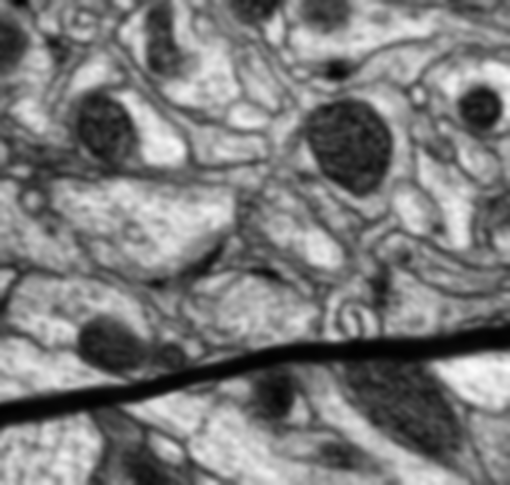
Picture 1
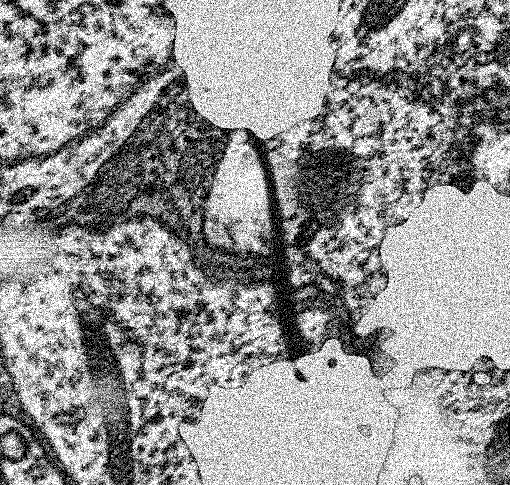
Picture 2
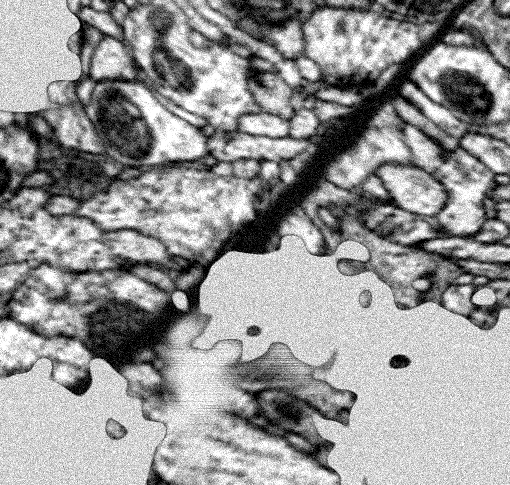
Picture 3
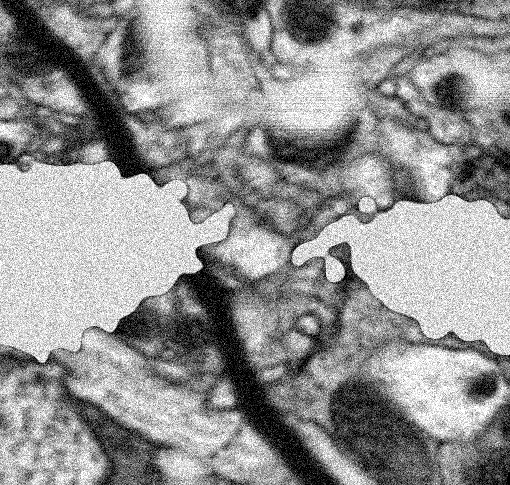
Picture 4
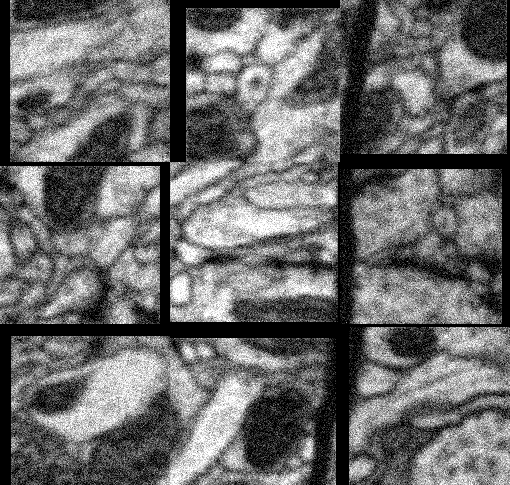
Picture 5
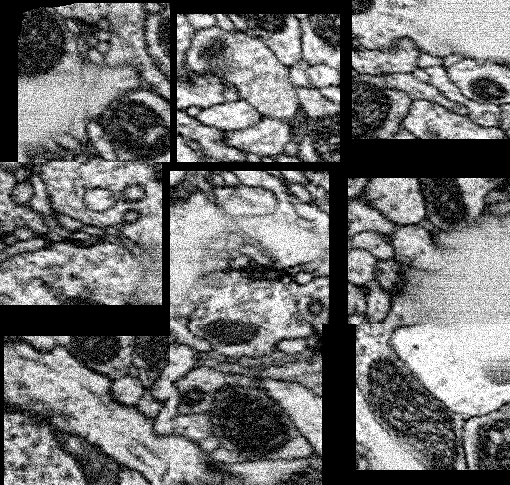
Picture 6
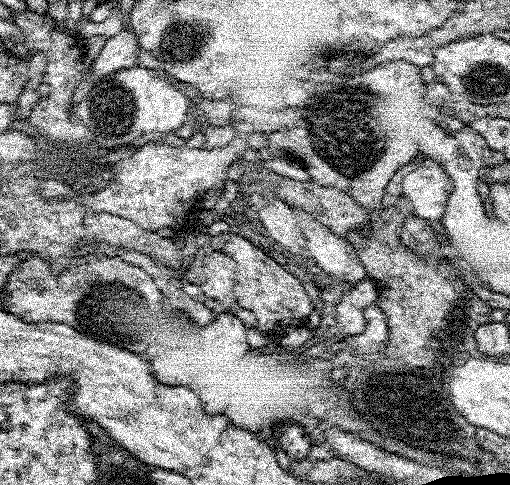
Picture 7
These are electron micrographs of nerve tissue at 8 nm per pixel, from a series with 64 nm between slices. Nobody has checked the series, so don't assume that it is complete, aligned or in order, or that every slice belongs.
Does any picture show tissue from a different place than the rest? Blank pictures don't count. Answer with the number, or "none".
2

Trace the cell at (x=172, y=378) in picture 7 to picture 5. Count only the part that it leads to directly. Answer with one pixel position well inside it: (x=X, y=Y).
(x=377, y=380)

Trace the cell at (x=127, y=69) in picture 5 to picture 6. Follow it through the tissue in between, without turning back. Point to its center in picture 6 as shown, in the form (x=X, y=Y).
(x=425, y=61)

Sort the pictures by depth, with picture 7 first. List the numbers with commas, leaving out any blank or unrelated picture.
7, 3, 1, 4, 6, 5

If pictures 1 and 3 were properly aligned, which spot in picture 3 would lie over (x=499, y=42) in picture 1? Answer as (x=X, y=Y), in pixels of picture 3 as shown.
(x=472, y=35)

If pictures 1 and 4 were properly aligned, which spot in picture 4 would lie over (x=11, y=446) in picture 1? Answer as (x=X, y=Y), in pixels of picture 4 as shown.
(x=6, y=471)

